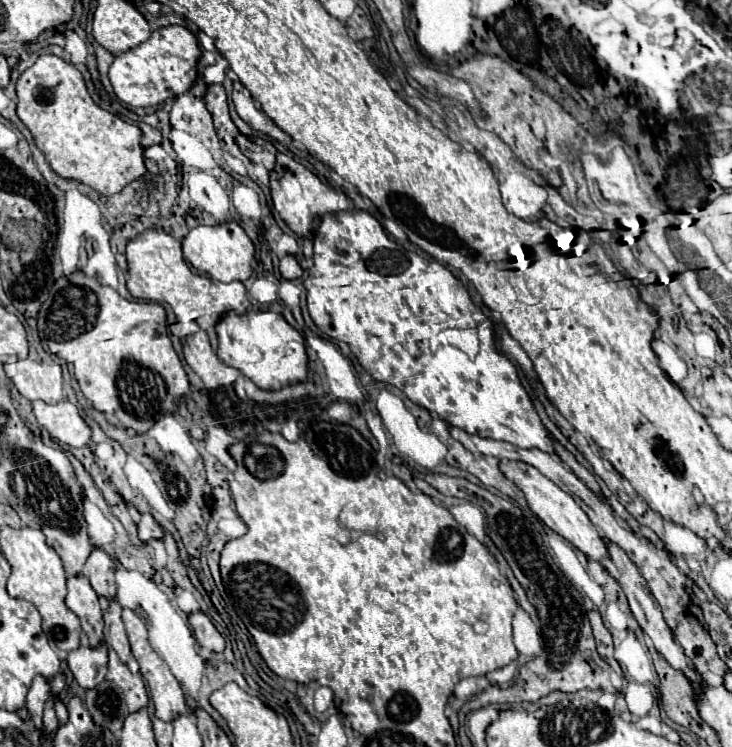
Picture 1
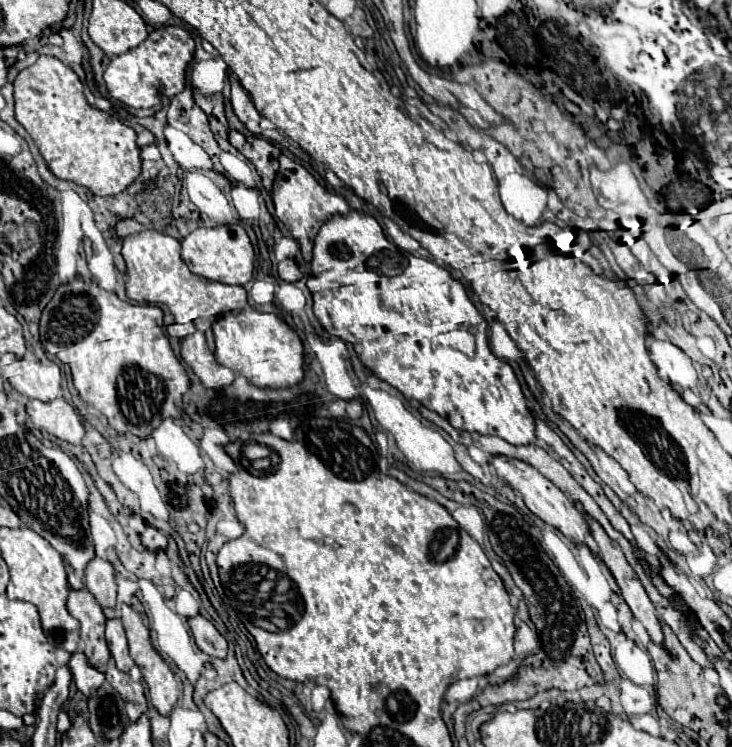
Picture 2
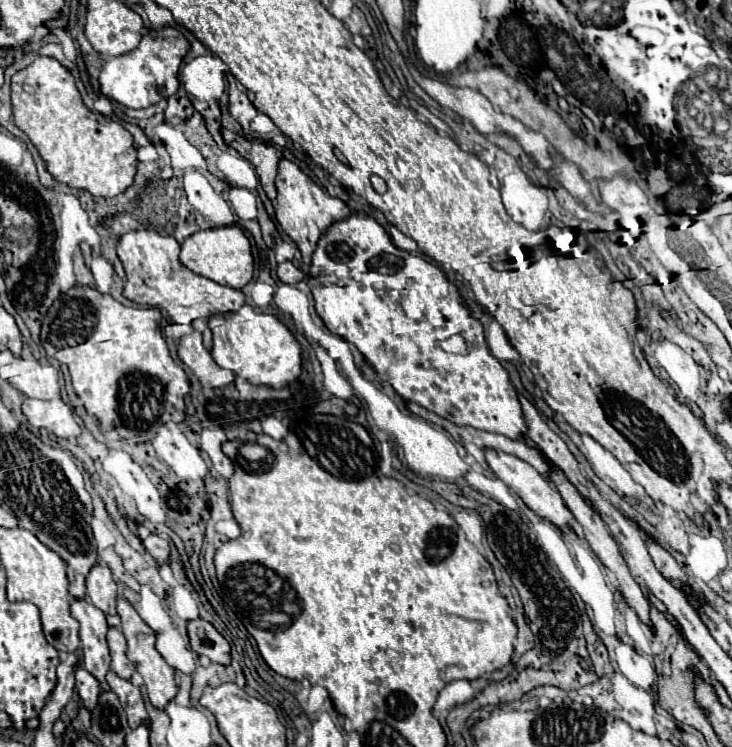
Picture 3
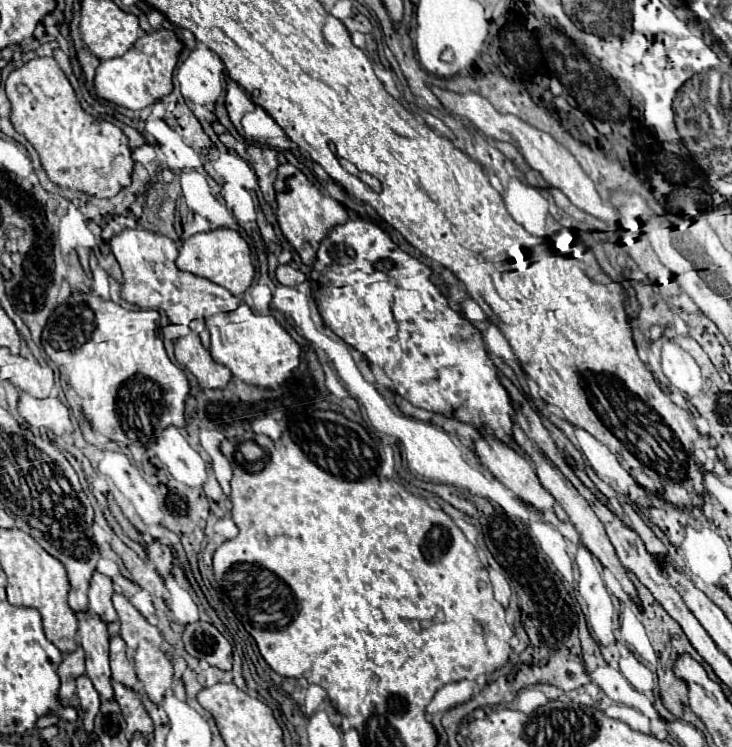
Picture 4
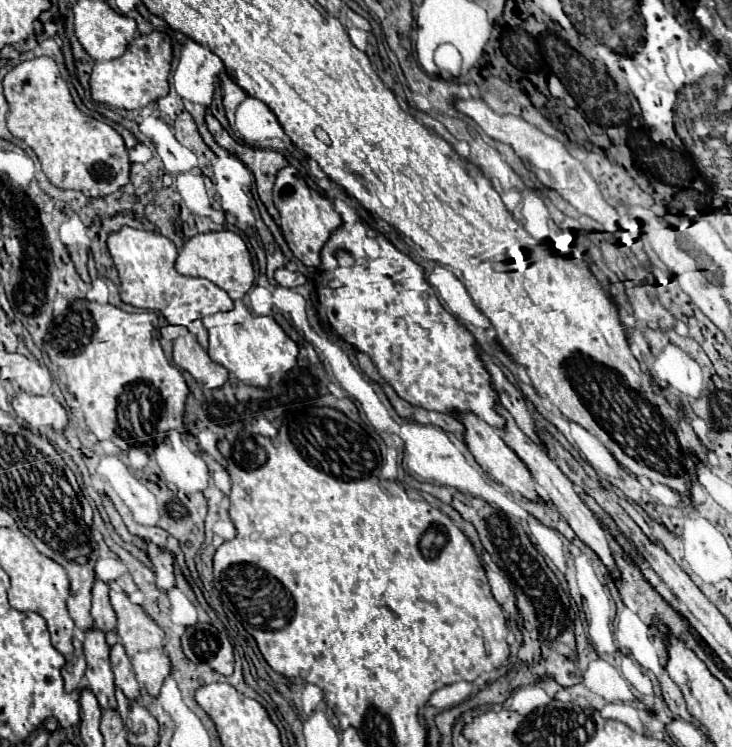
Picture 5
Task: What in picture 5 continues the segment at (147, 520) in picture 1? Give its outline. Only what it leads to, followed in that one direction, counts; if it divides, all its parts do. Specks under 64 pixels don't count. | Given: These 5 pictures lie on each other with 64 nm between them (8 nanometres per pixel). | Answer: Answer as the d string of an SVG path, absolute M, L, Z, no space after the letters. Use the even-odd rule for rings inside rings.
M160 550L160 554L152 560L154 564L154 572L156 572L156 586L164 592L168 592L170 588L174 588L174 568L172 568L172 556L170 552Z

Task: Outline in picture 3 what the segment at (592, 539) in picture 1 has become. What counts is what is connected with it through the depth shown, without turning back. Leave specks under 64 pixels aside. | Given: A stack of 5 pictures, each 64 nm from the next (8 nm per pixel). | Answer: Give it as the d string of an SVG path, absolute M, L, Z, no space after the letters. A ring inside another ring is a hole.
M484 448L484 456L486 456L486 462L490 466L490 470L514 492L518 494L524 504L534 510L538 516L550 520L554 526L558 526L560 530L566 530L566 528L572 528L574 526L574 516L570 516L570 512L566 512L566 506L562 504L562 498L558 496L558 492L554 490L554 486L540 476L538 470L534 470L530 464L526 464L524 460L520 460L518 456L512 456L512 454L506 454L506 452L500 452L500 450L494 450L494 448Z

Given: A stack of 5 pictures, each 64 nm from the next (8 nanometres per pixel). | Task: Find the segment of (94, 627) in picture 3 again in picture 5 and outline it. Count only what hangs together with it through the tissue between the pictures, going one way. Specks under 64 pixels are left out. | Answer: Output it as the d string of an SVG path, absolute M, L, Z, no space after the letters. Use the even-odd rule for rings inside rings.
M92 628L84 634L84 656L86 656L86 684L96 696L102 710L114 710L116 708L116 686L114 686L114 674L108 658L108 644L104 640L104 632L98 628Z

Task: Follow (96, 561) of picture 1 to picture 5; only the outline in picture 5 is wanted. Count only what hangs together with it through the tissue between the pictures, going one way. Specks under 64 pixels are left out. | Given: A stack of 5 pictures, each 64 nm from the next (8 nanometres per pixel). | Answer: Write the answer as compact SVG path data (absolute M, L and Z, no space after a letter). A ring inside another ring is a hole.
M96 580L94 588L92 588L92 618L98 630L102 632L114 632L116 630L116 614L110 606L110 598L108 598L110 588L102 582Z

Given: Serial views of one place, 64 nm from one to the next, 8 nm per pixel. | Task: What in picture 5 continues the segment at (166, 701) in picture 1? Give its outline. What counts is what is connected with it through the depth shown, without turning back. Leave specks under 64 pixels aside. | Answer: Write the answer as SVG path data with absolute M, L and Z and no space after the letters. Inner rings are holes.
M110 590L110 602L112 602L112 608L118 616L116 632L118 632L120 644L124 646L126 654L130 656L136 680L144 684L144 688L148 690L150 696L158 696L158 692L164 684L164 678L170 674L170 658L164 652L164 642L162 642L164 632L162 632L162 628L144 612L142 606L132 604L124 592Z

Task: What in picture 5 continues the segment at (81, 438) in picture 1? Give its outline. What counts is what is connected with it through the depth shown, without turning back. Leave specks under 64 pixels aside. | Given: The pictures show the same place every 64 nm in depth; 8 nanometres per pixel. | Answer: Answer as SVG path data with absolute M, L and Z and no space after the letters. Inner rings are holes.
M20 390L12 398L12 406L16 414L34 428L52 426L56 432L62 432L68 426L66 410L60 406L60 402L52 394L30 396Z

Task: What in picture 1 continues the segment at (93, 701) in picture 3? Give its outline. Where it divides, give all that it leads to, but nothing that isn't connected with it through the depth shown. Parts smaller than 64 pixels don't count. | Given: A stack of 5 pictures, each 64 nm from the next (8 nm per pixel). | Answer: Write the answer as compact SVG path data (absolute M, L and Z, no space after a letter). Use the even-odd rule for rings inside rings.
M102 644L100 648L80 646L68 654L68 668L72 670L76 682L88 690L96 688L106 676L106 660L108 648Z

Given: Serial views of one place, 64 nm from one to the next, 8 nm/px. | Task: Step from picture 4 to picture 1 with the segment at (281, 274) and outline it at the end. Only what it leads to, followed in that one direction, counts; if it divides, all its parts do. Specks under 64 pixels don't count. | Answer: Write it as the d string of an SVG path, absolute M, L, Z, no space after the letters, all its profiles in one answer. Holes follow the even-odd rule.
M284 256L282 260L280 260L280 274L282 274L282 278L286 278L286 280L296 280L296 278L300 278L302 276L302 268L298 266L298 262L294 260L294 256Z

